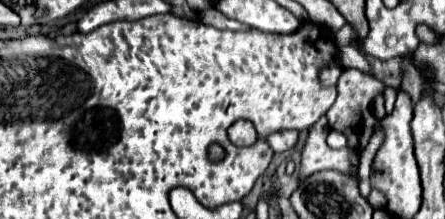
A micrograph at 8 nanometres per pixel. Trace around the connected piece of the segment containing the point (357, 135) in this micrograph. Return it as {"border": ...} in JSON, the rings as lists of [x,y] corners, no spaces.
{"border":[[[343,69],[345,73],[339,77],[337,85],[339,85],[339,95],[337,95],[337,101],[333,103],[333,107],[327,111],[327,121],[329,128],[347,135],[349,139],[349,147],[351,149],[363,149],[367,143],[369,143],[369,137],[375,129],[375,125],[379,123],[377,117],[371,117],[369,115],[369,107],[371,107],[371,99],[381,93],[381,87],[383,83],[375,77],[369,77],[357,69]]]}

